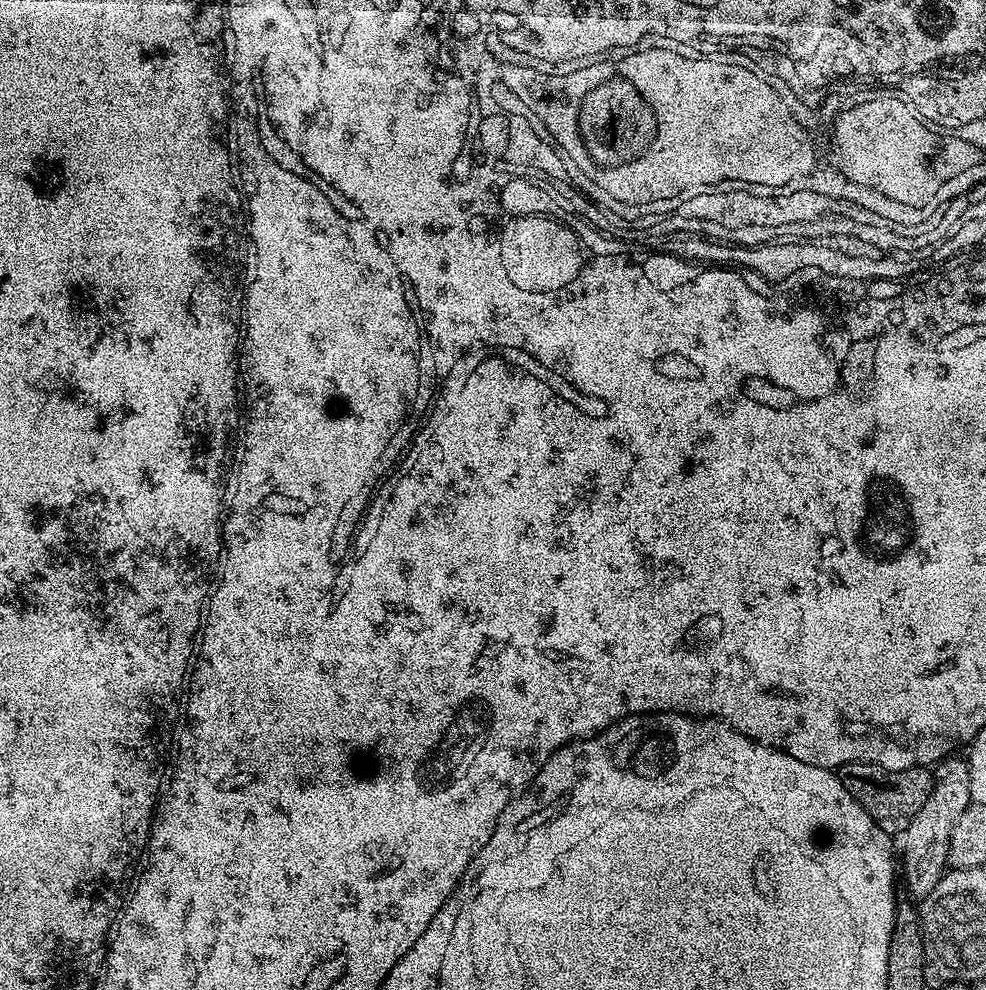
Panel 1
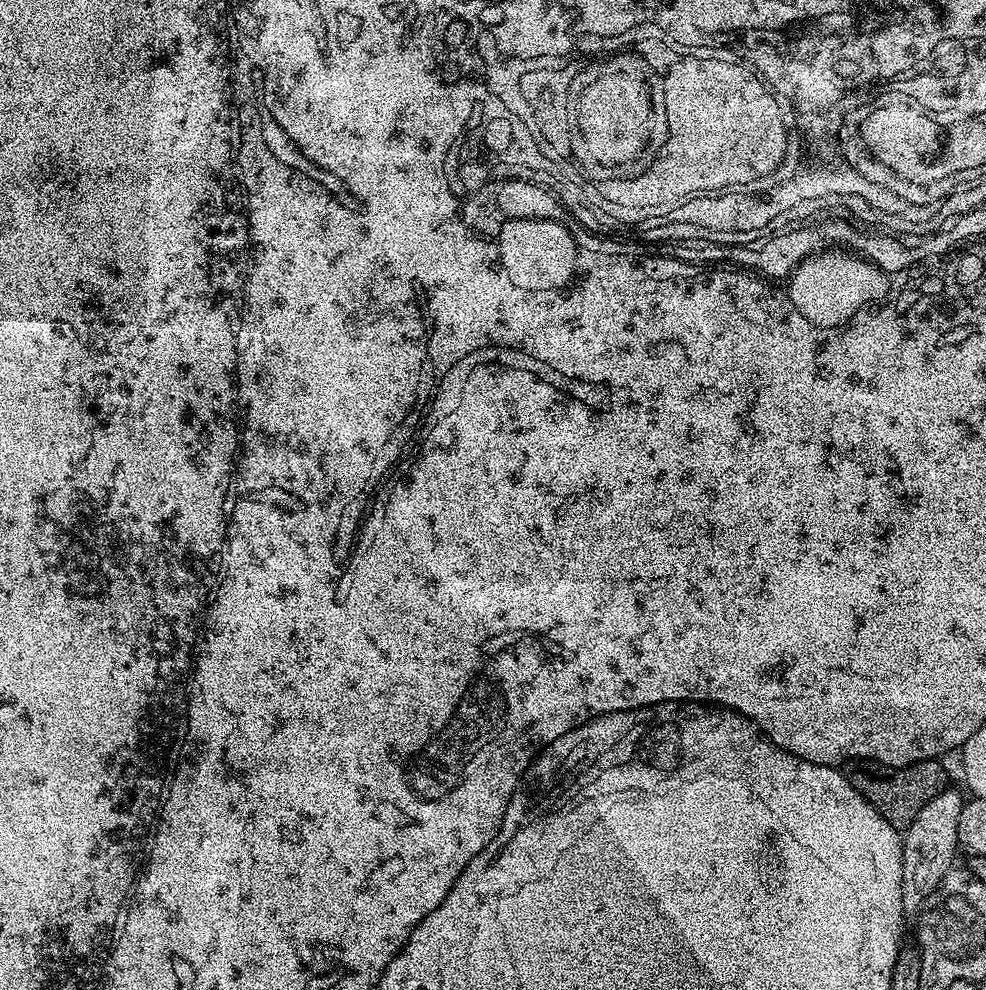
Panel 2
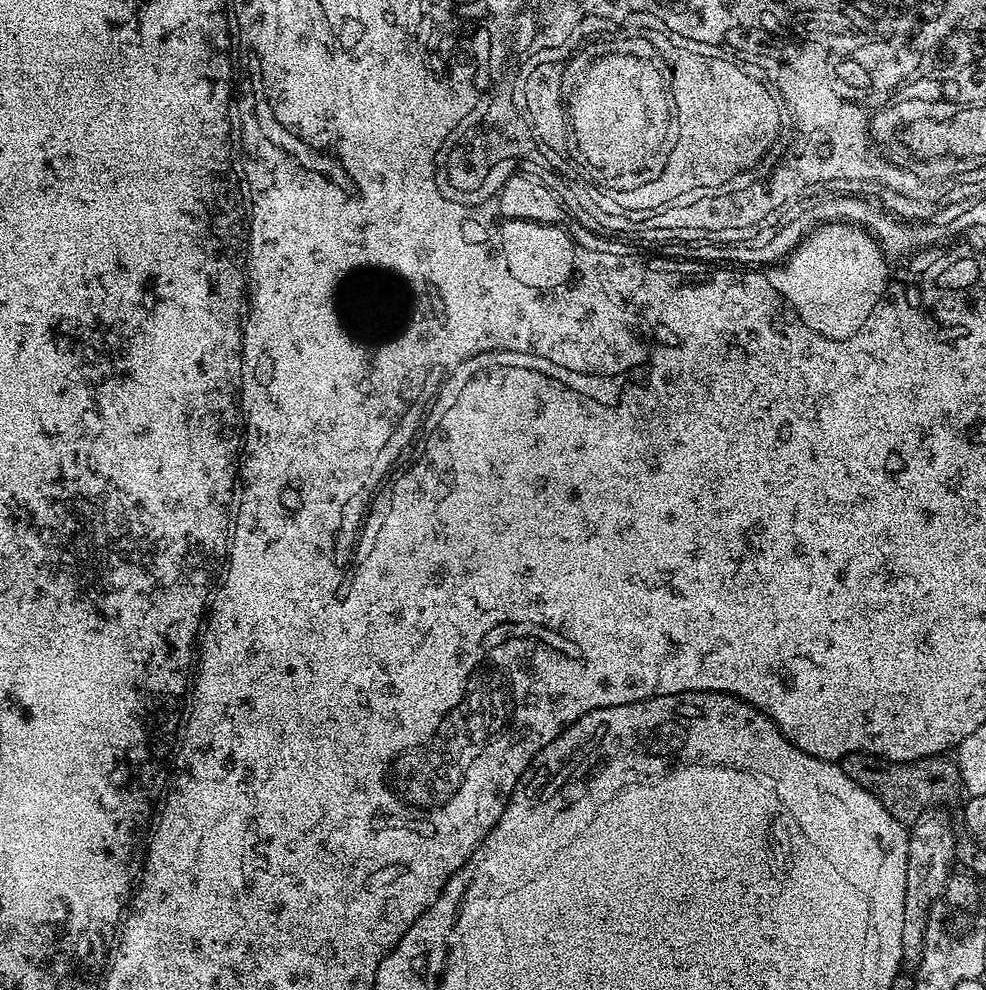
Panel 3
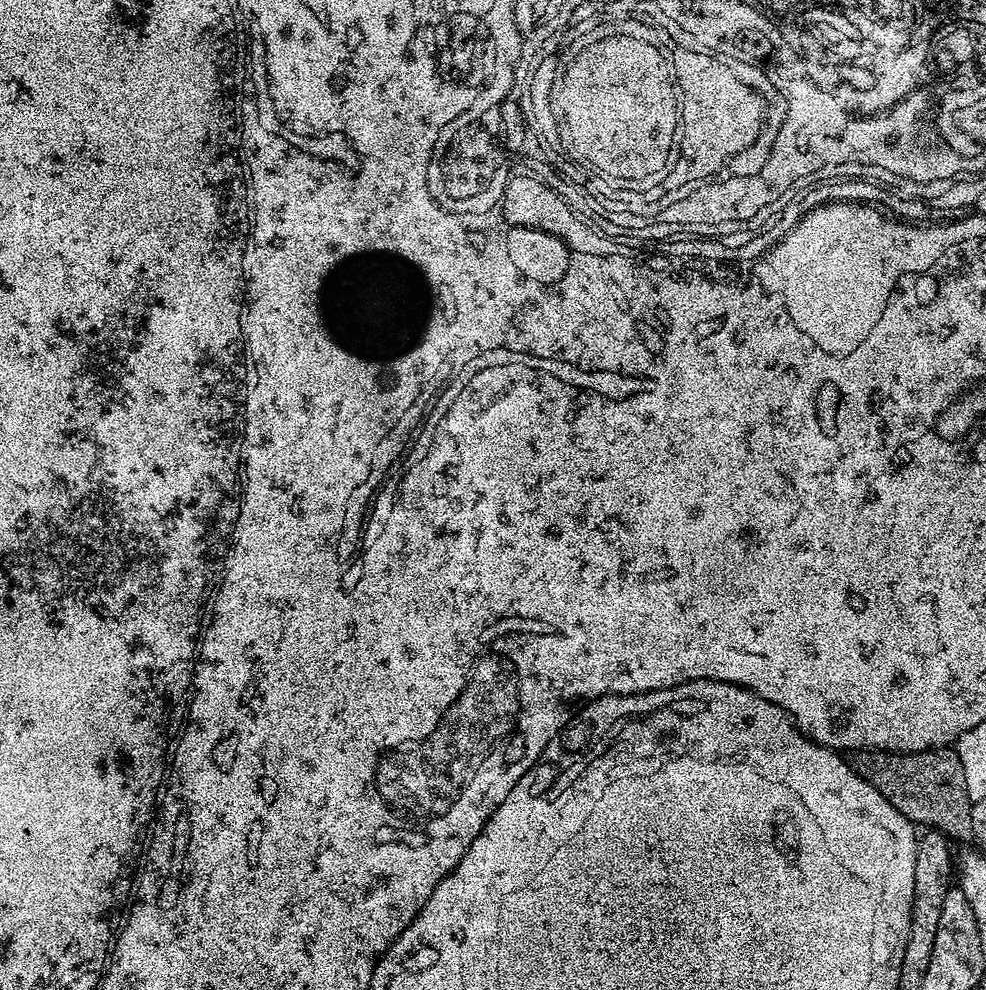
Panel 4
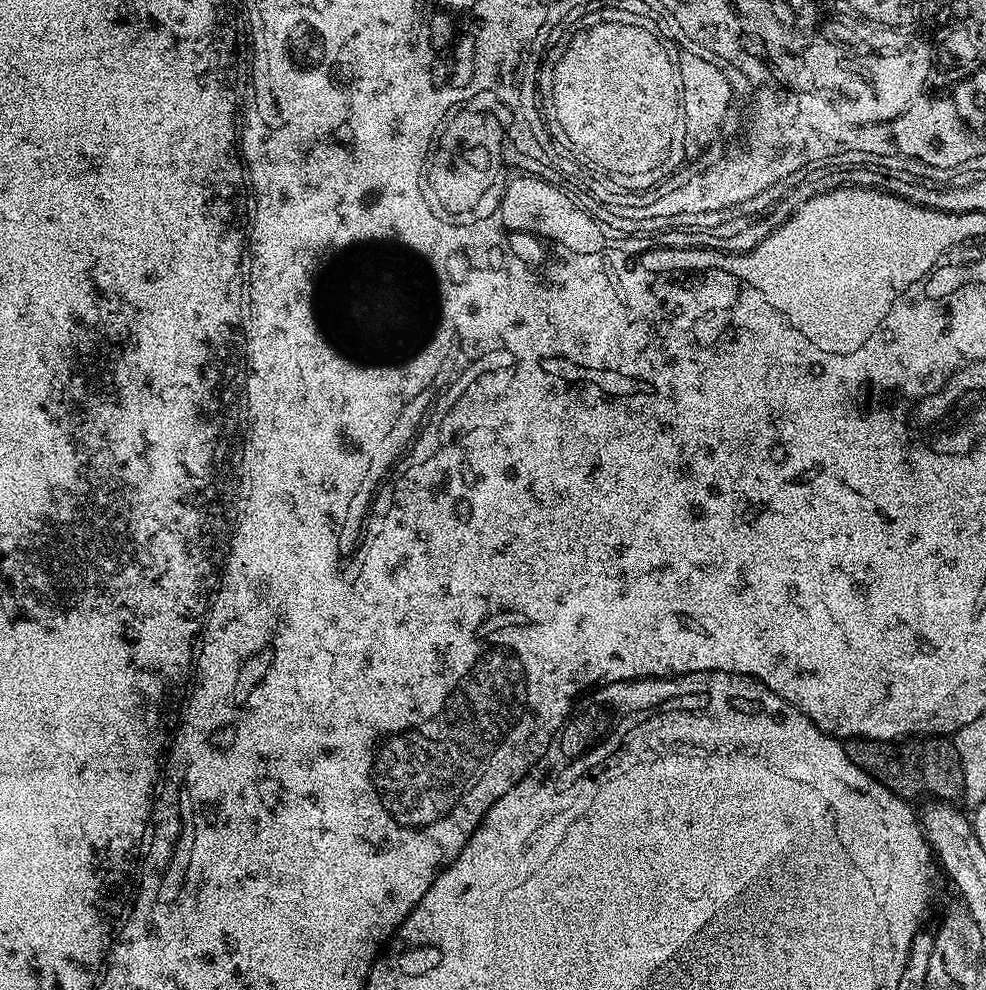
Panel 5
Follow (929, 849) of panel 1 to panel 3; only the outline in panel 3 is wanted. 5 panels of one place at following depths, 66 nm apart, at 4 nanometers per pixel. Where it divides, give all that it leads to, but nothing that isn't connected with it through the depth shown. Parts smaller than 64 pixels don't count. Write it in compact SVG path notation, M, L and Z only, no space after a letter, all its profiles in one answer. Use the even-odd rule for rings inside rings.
M933 810L921 816L908 832L908 861L906 862L906 902L902 905L900 921L900 962L903 971L915 973L922 962L922 950L926 938L926 922L936 899L946 890L946 882L954 874L954 861L958 856L958 836L952 833L943 811Z

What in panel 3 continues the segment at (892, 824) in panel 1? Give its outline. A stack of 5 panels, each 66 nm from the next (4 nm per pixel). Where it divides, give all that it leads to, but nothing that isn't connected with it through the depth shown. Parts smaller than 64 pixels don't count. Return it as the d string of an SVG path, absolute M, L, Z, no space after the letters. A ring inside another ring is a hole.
M855 752L849 756L845 756L839 761L839 768L843 770L844 776L850 778L853 784L862 786L863 792L874 794L874 798L878 802L882 802L882 806L886 810L890 810L893 821L899 822L904 826L911 826L920 819L921 816L927 816L929 812L939 809L940 804L952 804L959 798L960 792L962 796L962 772L955 763L952 764L943 755L927 756L921 760L907 760L904 764L894 764L891 762L877 762L870 758L864 752Z

